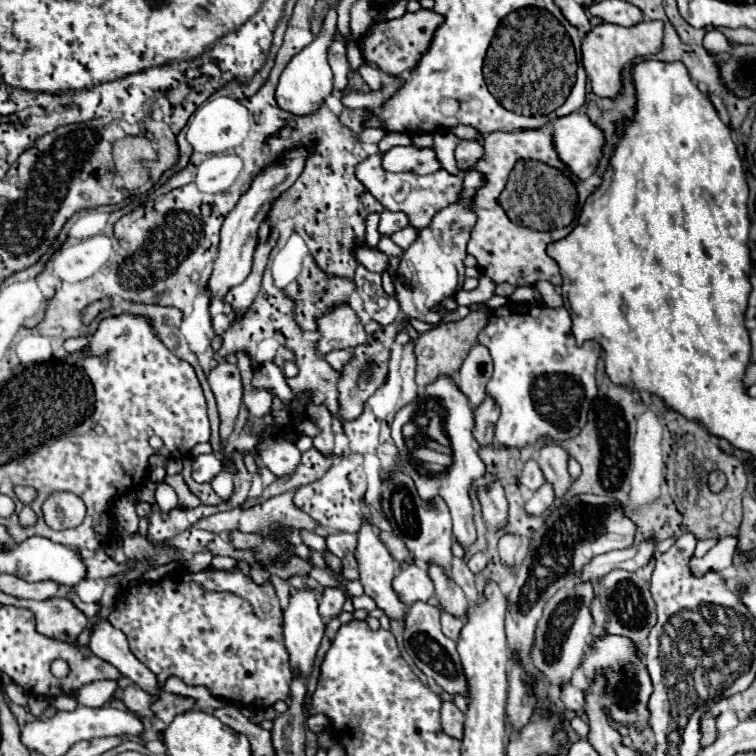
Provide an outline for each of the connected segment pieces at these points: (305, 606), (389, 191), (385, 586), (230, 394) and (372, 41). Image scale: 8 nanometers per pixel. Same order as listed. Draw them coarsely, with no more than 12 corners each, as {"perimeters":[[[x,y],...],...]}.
{"perimeters":[[[292,590],[284,610],[290,664],[310,674],[326,624],[316,592]],[[382,153],[356,168],[370,194],[414,228],[460,200],[462,174],[386,172]],[[368,516],[362,518],[354,556],[364,594],[388,618],[406,606],[392,590],[396,562]],[[222,360],[208,384],[222,418],[220,436],[232,434],[242,406],[236,364]],[[426,8],[380,20],[360,40],[366,62],[398,76],[444,18]]]}

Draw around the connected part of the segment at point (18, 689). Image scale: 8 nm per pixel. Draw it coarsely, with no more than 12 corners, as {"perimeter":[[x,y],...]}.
{"perimeter":[[11,682],[5,693],[14,704],[26,707],[28,696],[18,684]]}

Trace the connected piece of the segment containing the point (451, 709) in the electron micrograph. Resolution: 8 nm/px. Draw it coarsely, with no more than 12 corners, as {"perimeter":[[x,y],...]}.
{"perimeter":[[454,702],[442,704],[442,728],[462,740],[464,714]]}

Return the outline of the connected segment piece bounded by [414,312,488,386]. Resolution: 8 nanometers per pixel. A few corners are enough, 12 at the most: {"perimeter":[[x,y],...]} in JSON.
{"perimeter":[[470,312],[414,340],[416,384],[454,376],[488,324]]}

